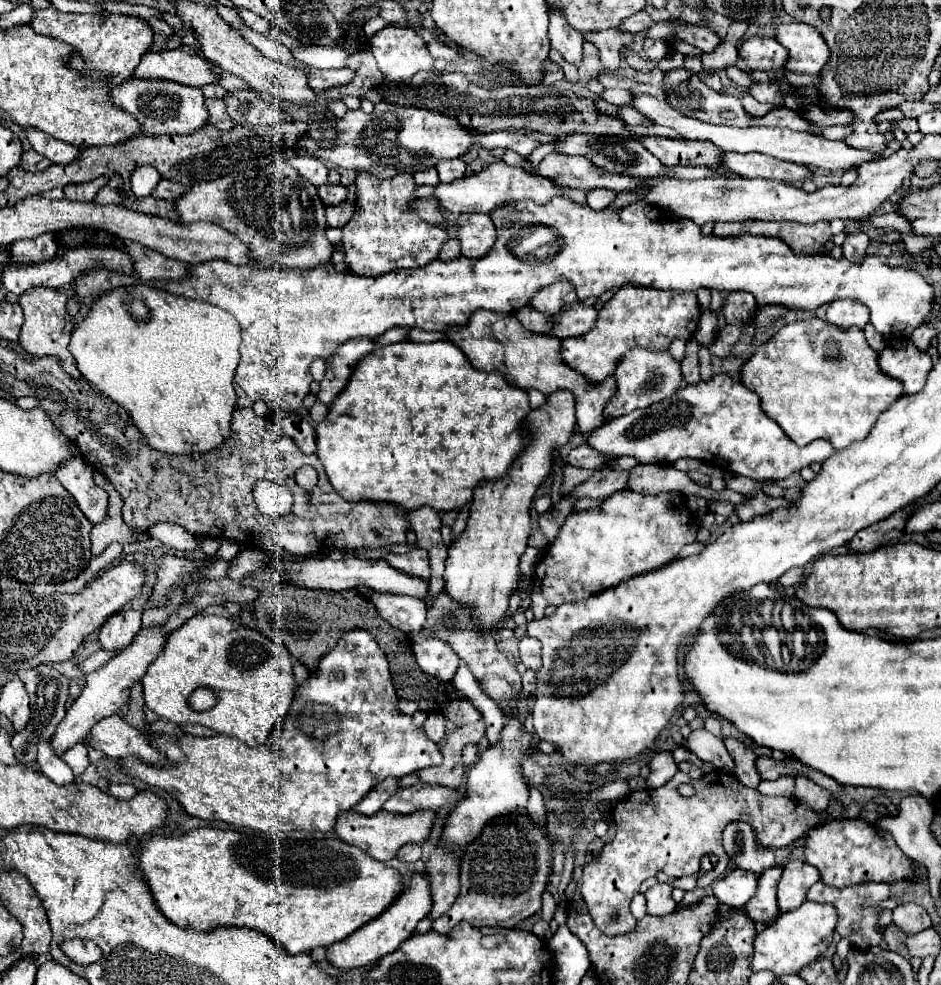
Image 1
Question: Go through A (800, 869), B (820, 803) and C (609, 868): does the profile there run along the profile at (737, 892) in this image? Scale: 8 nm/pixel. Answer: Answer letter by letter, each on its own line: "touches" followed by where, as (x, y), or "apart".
A: apart
B: apart
C: touches (715, 881)

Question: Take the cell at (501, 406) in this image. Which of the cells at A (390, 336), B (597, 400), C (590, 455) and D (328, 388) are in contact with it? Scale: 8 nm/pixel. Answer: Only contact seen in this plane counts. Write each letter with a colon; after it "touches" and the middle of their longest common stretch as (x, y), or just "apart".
A: touches (392, 343)
B: touches (485, 370)
C: apart
D: touches (350, 374)

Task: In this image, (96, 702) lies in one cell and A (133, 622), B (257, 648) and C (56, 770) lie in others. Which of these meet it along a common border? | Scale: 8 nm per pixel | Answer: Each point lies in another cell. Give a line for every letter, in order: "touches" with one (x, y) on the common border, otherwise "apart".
A: touches (131, 642)
B: touches (154, 658)
C: touches (52, 750)

